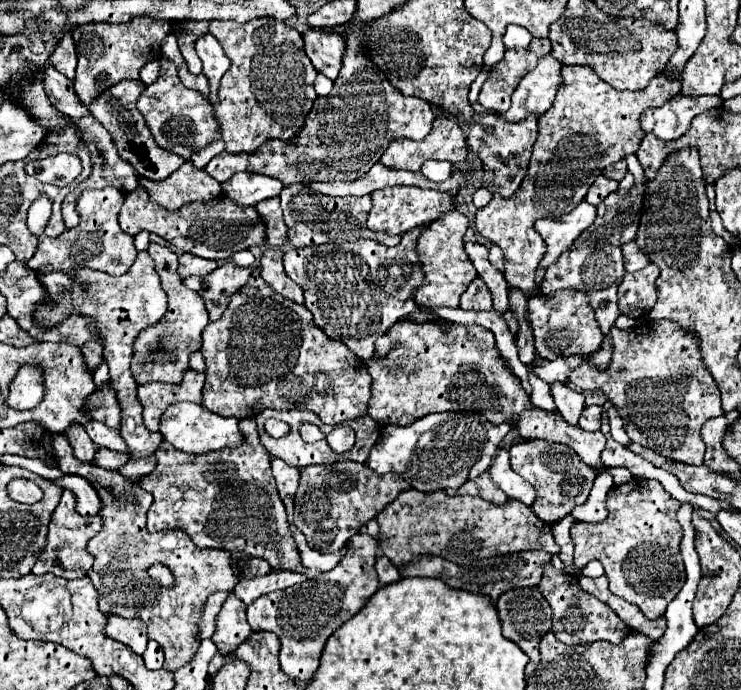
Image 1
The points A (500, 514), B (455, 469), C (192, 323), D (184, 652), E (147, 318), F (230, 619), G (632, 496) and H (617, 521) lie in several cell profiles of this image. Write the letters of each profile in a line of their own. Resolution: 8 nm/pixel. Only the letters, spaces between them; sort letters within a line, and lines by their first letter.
A
B
C
D
E
F
G H

